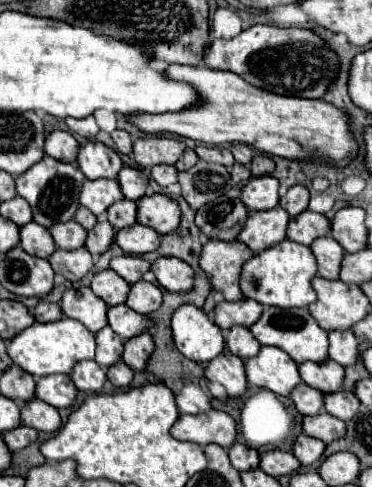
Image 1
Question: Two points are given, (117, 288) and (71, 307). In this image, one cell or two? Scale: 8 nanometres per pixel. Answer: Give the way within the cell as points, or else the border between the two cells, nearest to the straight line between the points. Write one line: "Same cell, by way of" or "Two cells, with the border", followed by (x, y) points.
Two cells, with the border (89, 287), (91, 288), (91, 291), (94, 292), (94, 294), (98, 296), (98, 298), (101, 298), (104, 302), (106, 302), (106, 304), (109, 307)

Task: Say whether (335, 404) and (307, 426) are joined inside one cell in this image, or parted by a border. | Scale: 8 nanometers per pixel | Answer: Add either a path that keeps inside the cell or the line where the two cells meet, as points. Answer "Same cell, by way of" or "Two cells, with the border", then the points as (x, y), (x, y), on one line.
Two cells, with the border (324, 410), (328, 412), (328, 414), (331, 414), (332, 416), (335, 416), (336, 418), (339, 418), (340, 420), (343, 420), (346, 423)

